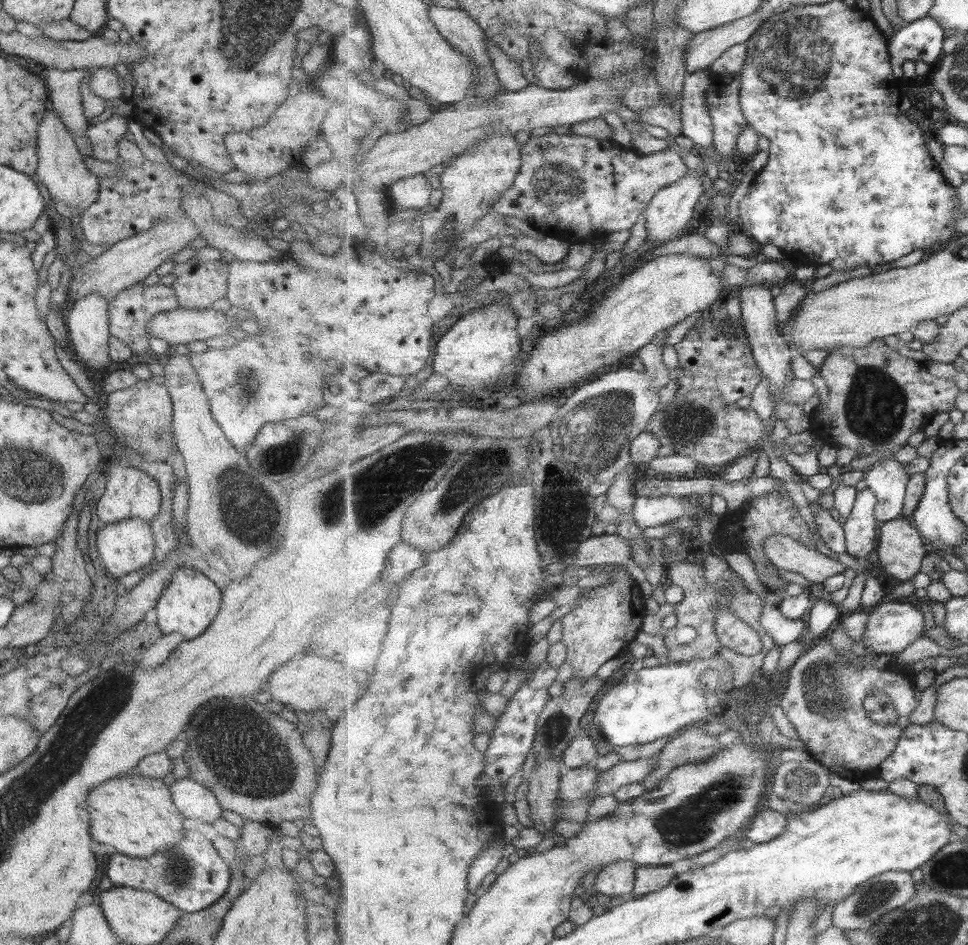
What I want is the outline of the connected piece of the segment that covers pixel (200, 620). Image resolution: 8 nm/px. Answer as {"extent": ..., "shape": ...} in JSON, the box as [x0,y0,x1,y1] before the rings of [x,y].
{"extent":[155,566,221,640],"shape":[[[184,566],[172,571],[172,578],[158,598],[155,610],[156,620],[163,634],[178,632],[185,640],[200,636],[215,619],[221,605],[221,589],[198,569]]]}

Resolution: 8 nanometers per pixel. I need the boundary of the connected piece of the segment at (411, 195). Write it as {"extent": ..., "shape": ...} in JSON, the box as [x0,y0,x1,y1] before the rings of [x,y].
{"extent":[381,175,434,210],"shape":[[[416,175],[393,184],[388,196],[381,202],[396,205],[401,209],[418,208],[421,210],[430,204],[434,191],[426,175]]]}

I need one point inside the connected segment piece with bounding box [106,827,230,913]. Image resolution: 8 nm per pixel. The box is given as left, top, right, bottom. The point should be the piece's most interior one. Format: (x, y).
(191, 876)

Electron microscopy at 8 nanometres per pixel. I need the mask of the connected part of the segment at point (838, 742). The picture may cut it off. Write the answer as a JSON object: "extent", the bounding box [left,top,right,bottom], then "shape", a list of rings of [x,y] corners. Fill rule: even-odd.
{"extent":[782,637,920,783],"shape":[[[823,637],[819,645],[812,646],[806,654],[802,654],[791,668],[790,685],[782,697],[782,708],[798,730],[800,740],[806,744],[806,748],[814,757],[815,762],[822,763],[842,778],[861,783],[877,775],[884,762],[894,754],[900,739],[904,736],[904,731],[912,725],[908,718],[920,706],[920,700],[918,700],[914,682],[916,674],[909,674],[906,665],[895,661],[883,669],[871,666],[860,667],[860,665],[852,663],[854,657],[856,656],[852,653],[847,655],[835,653],[829,637]],[[876,691],[886,692],[894,699],[901,714],[898,722],[878,724],[870,718],[865,702],[868,696]]]}

